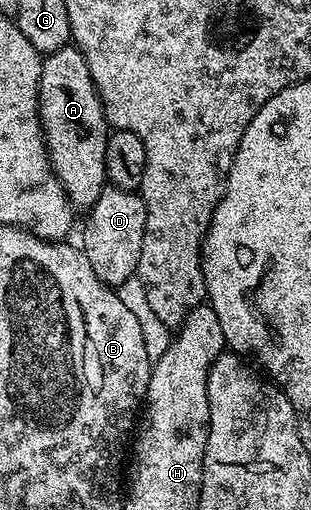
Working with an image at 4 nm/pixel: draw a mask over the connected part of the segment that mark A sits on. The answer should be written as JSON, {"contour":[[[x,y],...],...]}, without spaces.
{"contour":[[[67,45],[49,52],[43,58],[38,82],[38,116],[42,136],[46,139],[46,151],[50,155],[50,167],[66,190],[70,206],[89,209],[108,186],[108,124],[98,90],[92,75],[88,73],[88,61],[84,61],[84,53],[80,53],[77,47]]]}

